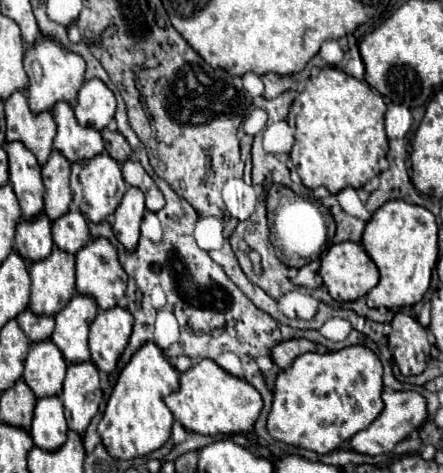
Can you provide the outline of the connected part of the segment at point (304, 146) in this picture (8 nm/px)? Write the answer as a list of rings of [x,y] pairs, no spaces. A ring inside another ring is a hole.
[[[325,66],[307,82],[291,110],[296,115],[297,132],[289,158],[307,188],[325,186],[331,194],[337,194],[347,186],[361,188],[381,172],[379,158],[389,150],[383,128],[385,102],[365,82],[339,68]]]

